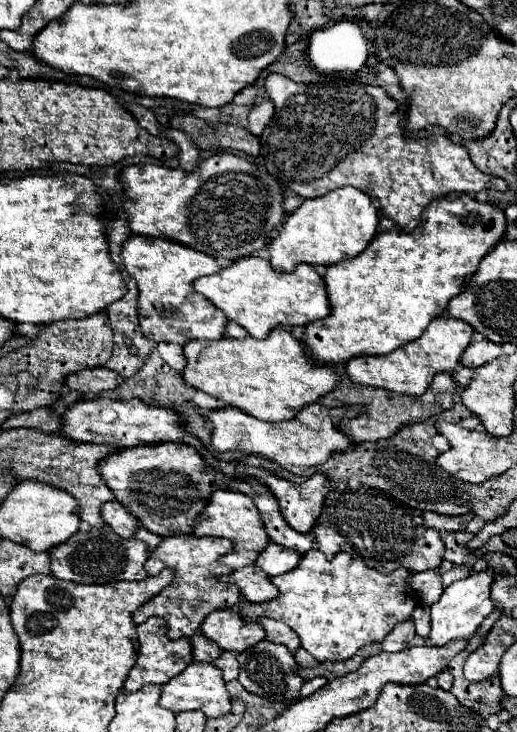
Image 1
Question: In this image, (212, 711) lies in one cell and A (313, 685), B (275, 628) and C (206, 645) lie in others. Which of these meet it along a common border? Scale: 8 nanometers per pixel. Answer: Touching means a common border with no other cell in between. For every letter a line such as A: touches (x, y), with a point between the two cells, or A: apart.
A: apart
B: apart
C: touches (203, 661)

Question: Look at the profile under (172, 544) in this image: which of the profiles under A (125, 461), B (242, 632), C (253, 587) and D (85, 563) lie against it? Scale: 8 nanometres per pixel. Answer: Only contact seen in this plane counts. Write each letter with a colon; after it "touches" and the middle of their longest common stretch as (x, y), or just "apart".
A: touches (176, 534)
B: touches (213, 611)
C: touches (230, 582)
D: touches (144, 564)

